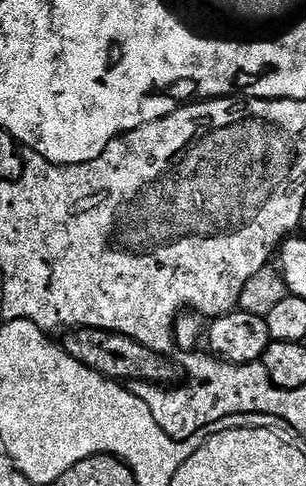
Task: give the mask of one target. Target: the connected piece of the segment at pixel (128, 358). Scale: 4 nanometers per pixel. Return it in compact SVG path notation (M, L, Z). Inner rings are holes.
M79 327L71 330L67 335L70 336L66 340L61 340L60 343L63 349L76 361L80 361L80 365L88 365L88 369L92 369L109 379L125 381L130 385L147 385L149 383L166 385L171 381L183 378L183 368L179 364L177 367L169 359L171 357L169 354L148 349L144 345L140 345L140 341L127 335L95 327Z

